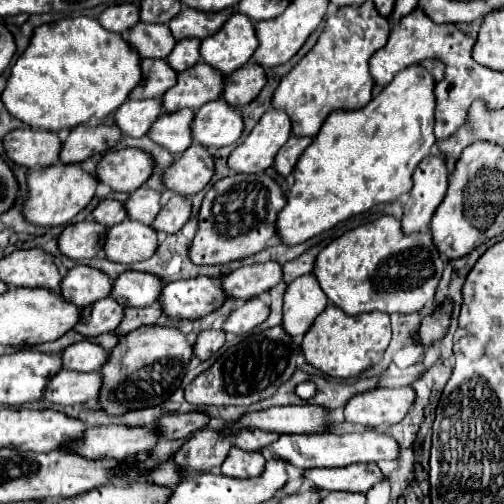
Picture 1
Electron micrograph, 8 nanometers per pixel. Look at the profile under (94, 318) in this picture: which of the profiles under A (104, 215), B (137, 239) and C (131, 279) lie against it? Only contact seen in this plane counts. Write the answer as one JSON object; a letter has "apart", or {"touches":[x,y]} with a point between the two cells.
{"A":"apart","B":"apart","C":{"touches":[116,301]}}

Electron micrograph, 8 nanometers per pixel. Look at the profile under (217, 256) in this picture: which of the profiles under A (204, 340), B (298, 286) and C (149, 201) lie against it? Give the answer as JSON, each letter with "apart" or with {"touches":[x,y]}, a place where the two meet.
{"A":"apart","B":"apart","C":"apart"}

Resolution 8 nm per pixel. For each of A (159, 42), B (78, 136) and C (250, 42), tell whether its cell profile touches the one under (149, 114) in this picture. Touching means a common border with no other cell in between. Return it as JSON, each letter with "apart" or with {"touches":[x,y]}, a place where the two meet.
{"A":"apart","B":{"touches":[118,128]},"C":"apart"}

